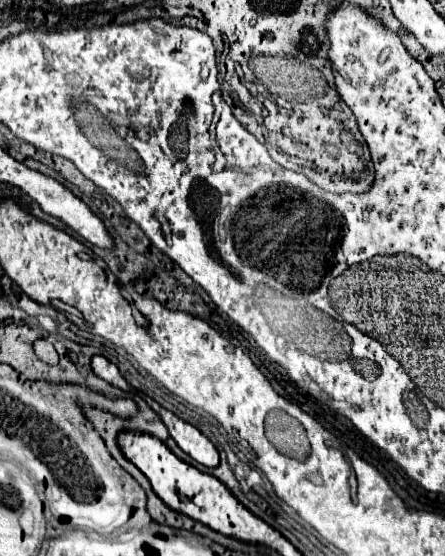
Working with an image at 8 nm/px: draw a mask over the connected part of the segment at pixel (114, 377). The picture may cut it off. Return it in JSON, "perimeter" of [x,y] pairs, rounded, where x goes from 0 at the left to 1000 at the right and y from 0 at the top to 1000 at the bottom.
{"perimeter":[[[211,638],[211,642],[207,642],[207,667],[211,667],[211,674],[220,674],[220,678],[234,682],[234,685],[243,685],[247,692],[283,703],[283,685],[279,685],[279,678],[270,674],[265,660],[261,660],[256,653],[247,653],[238,642]]]}

